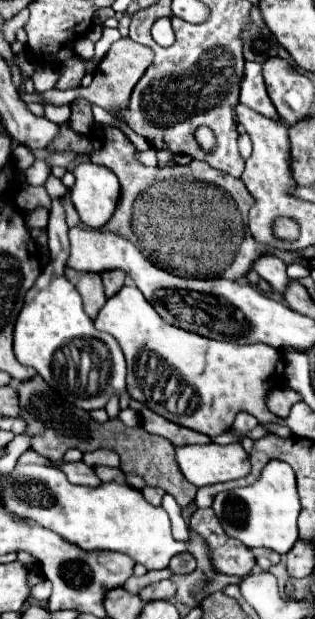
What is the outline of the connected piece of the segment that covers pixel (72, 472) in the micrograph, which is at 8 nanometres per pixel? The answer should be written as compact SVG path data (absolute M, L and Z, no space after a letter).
M63 461L63 463L59 465L59 469L67 475L67 479L69 479L73 485L89 485L89 487L101 485L101 481L95 477L93 467L85 465L83 461L81 461L81 463L67 463L67 461Z

